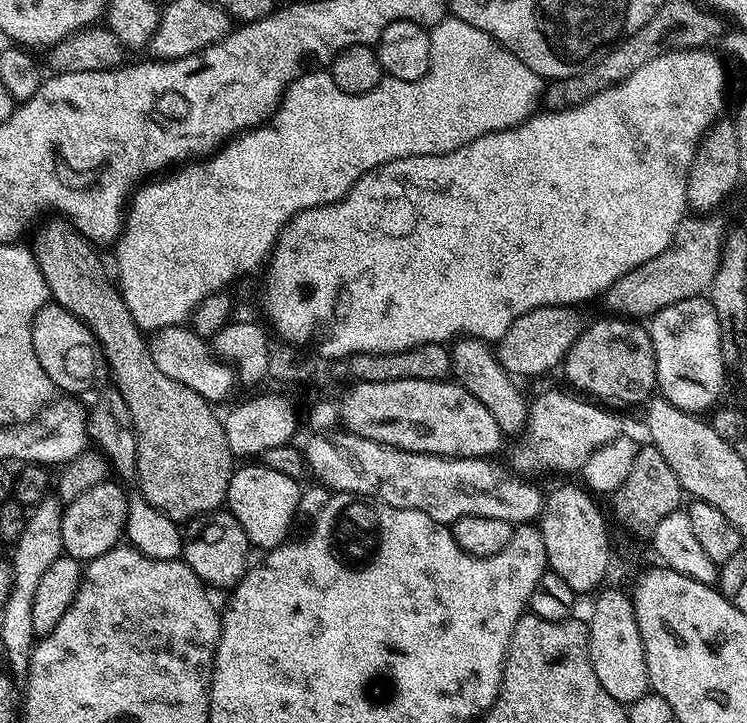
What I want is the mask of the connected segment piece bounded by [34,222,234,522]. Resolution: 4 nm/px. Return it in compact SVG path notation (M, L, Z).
M67 222L48 224L36 236L34 255L42 276L48 287L51 299L89 325L100 341L103 359L112 367L112 376L116 379L115 391L126 402L132 414L132 431L136 434L136 470L135 479L140 479L139 495L150 506L177 522L203 518L219 509L228 499L228 487L234 471L234 457L226 442L221 417L209 401L204 400L190 386L174 382L167 374L158 370L154 362L152 349L145 333L136 325L136 320L126 306L121 289L108 281L108 272L100 261L100 256L92 241L77 232Z

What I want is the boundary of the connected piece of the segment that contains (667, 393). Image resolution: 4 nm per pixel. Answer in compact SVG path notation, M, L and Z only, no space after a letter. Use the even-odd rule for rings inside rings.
M704 296L686 298L682 302L674 302L674 306L666 306L666 310L656 313L650 320L652 345L656 355L656 386L659 395L684 412L704 414L707 408L717 407L716 399L724 388L724 367L726 361L722 354L722 334L720 319L714 306Z

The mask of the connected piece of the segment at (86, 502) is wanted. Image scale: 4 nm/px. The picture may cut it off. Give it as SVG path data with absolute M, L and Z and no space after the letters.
M105 482L94 486L94 490L86 490L86 494L82 494L65 507L62 518L63 555L87 562L106 554L121 543L128 527L130 496L112 483Z

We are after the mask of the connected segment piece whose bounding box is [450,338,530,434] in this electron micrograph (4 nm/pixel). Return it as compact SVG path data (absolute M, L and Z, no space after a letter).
M460 338L451 345L452 376L455 383L462 385L490 414L494 414L494 422L498 422L501 433L519 433L528 420L529 401L524 401L517 381L500 365L495 351L485 341L475 338Z

